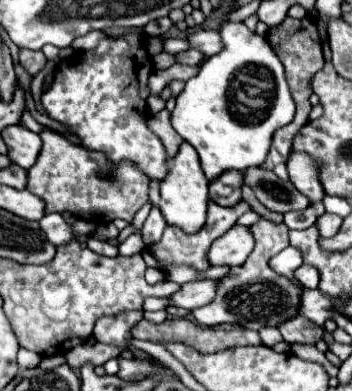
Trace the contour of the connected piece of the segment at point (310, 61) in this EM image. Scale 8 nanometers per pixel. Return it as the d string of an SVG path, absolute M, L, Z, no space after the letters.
M288 16L282 24L278 24L278 26L274 26L274 28L268 30L266 40L274 48L274 52L278 54L278 58L282 60L282 64L286 68L286 80L288 80L288 86L290 86L290 94L292 94L292 100L296 102L296 116L294 116L294 120L290 124L278 128L274 132L274 138L272 138L272 142L278 148L278 152L284 158L288 158L288 154L292 150L292 138L308 122L308 116L310 116L310 110L312 110L312 104L308 100L310 94L312 94L312 78L314 78L314 74L318 70L324 68L322 40L320 40L320 34L318 34L318 28L316 28L312 16L304 16L300 20Z

